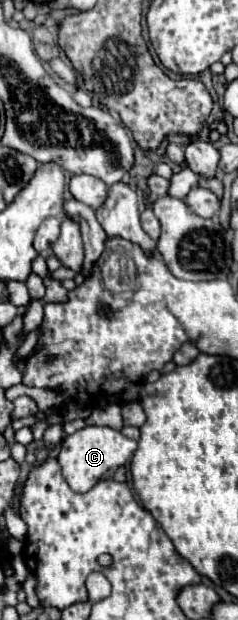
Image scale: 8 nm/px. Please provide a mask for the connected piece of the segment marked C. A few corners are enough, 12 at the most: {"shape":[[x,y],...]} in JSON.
{"shape":[[89,425],[61,443],[63,477],[87,493],[129,463],[137,441]]}

